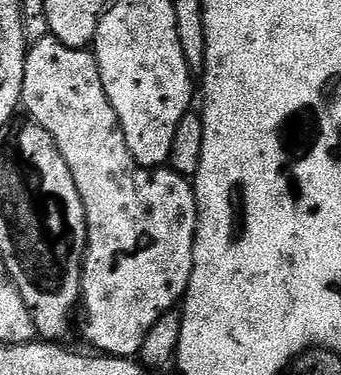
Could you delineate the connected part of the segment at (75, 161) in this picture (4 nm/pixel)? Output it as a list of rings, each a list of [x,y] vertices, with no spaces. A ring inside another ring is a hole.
[[[46,37],[32,44],[25,53],[25,68],[23,69],[23,89],[21,90],[20,106],[26,111],[32,122],[38,123],[55,141],[59,153],[63,153],[63,161],[67,161],[67,169],[71,169],[71,177],[75,177],[75,189],[79,189],[79,197],[83,201],[83,209],[87,217],[87,245],[85,246],[85,264],[81,267],[81,303],[85,307],[85,339],[92,350],[114,357],[133,357],[138,354],[143,345],[143,337],[167,312],[174,310],[184,300],[185,290],[189,287],[193,272],[193,246],[197,236],[197,202],[193,192],[193,184],[184,175],[172,169],[150,169],[141,167],[131,157],[127,149],[127,141],[121,132],[121,122],[103,89],[103,81],[99,73],[97,57],[92,50],[80,47],[68,47],[63,41]]]

